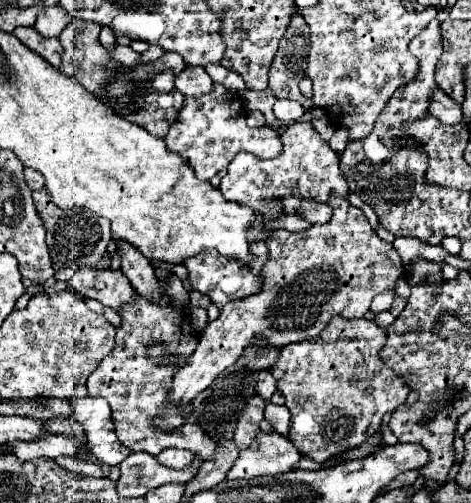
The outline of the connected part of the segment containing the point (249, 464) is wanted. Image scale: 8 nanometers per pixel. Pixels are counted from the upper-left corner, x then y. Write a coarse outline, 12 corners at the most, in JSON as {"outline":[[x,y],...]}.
{"outline":[[258,431],[228,471],[252,479],[294,469],[302,455],[278,433]]}

